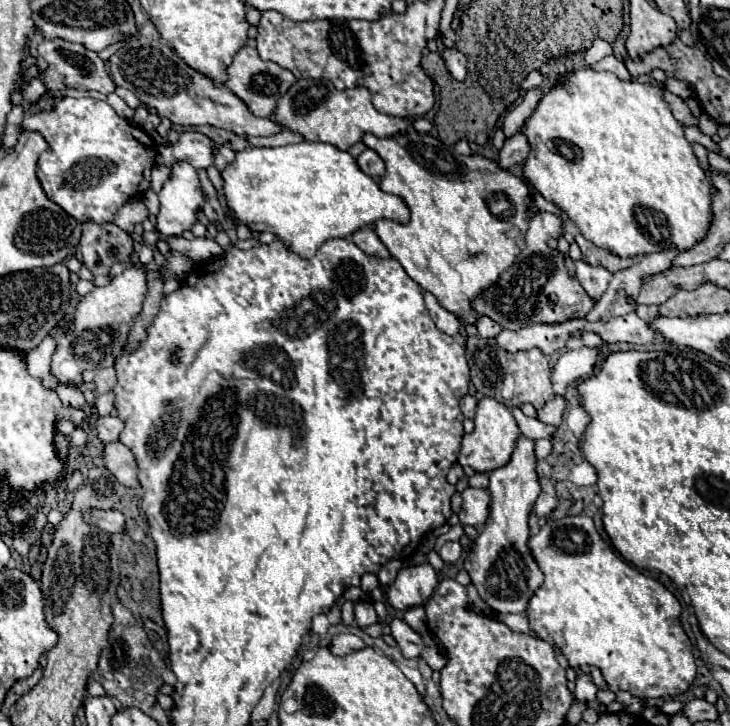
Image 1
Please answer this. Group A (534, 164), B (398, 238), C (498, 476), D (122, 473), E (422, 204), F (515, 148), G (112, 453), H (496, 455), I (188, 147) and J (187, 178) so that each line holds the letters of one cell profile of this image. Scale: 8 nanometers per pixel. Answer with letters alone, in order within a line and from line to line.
A
B E
C
D G
F
H
I
J

